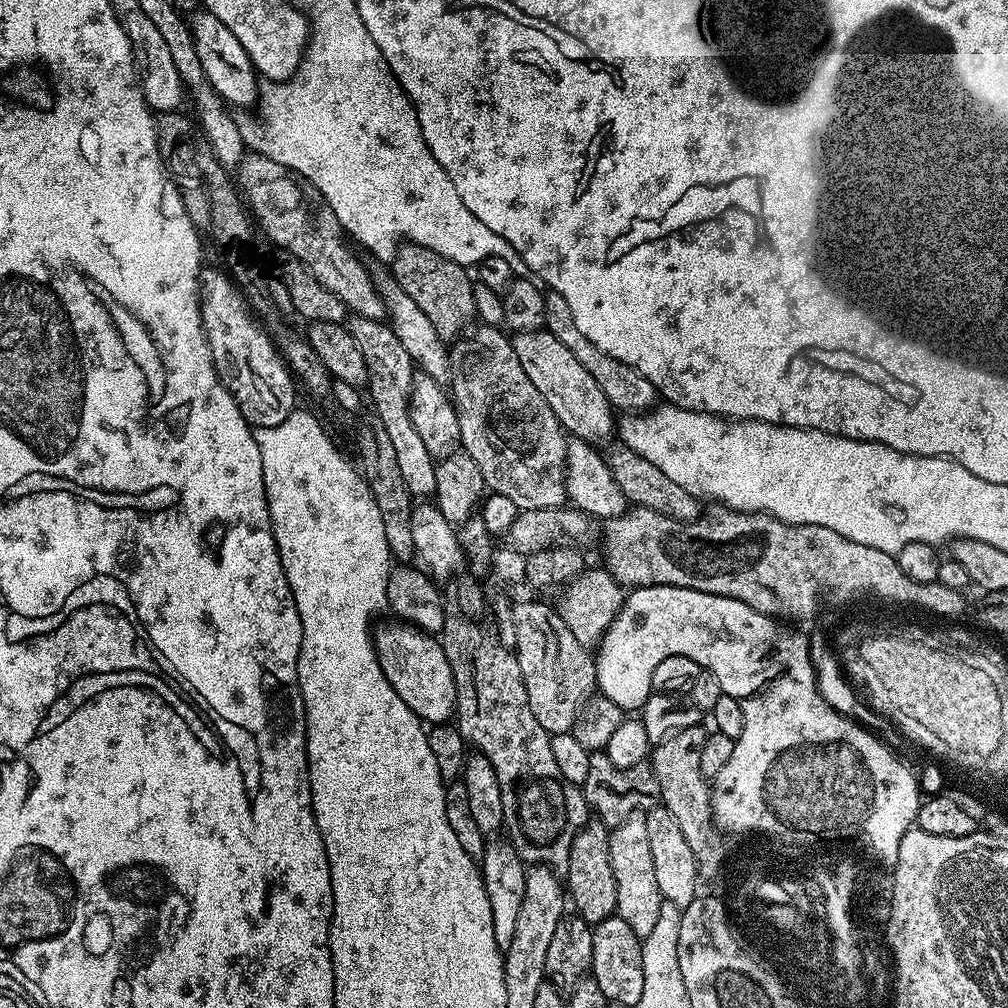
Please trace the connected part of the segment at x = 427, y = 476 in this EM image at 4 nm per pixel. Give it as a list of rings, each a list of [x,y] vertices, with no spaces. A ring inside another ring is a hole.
[[[353,315],[350,331],[358,342],[358,350],[362,350],[362,358],[366,358],[370,383],[366,392],[372,395],[374,415],[386,426],[386,434],[394,445],[394,454],[398,454],[398,467],[402,473],[402,482],[412,491],[413,497],[428,498],[436,491],[437,461],[426,450],[418,430],[414,430],[414,422],[410,422],[410,394],[414,379],[414,365],[410,354],[402,350],[402,342],[398,342],[398,334],[394,334],[391,324],[384,320],[371,320],[368,317]]]

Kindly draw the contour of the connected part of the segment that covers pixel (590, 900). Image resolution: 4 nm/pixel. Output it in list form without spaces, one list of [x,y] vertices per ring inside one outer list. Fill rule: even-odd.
[[[599,818],[581,828],[570,846],[570,854],[566,871],[566,890],[577,915],[593,926],[600,924],[608,916],[613,915],[617,906],[617,883],[614,882],[614,870],[610,862],[610,829]]]

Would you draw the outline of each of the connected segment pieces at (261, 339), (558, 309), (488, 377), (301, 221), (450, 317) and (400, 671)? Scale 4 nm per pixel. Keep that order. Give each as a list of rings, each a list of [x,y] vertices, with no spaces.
[[[205,267],[199,278],[200,317],[208,338],[208,349],[212,351],[212,361],[216,364],[221,383],[240,405],[249,425],[253,429],[273,428],[281,424],[291,412],[297,411],[297,385],[273,337],[269,333],[267,336],[256,325],[257,317],[246,303],[241,289],[225,273],[224,276]]]
[[[549,291],[544,297],[544,309],[546,310],[544,323],[547,331],[552,332],[554,338],[558,338],[558,342],[562,342],[562,346],[566,346],[566,350],[570,350],[570,354],[574,354],[574,358],[578,358],[582,366],[586,366],[586,370],[590,370],[594,382],[602,386],[602,394],[606,394],[613,409],[624,414],[640,414],[657,403],[656,387],[641,372],[618,362],[618,358],[610,358],[608,352],[598,350],[598,346],[594,346],[594,342],[590,342],[590,338],[586,338],[586,334],[578,330],[578,325],[574,322],[574,314],[570,314],[570,306],[566,298],[562,298],[562,294]]]
[[[480,326],[476,337],[457,356],[455,353],[450,364],[450,395],[456,405],[463,451],[478,462],[478,470],[482,470],[485,485],[492,492],[506,494],[506,498],[513,500],[514,506],[521,510],[558,508],[568,500],[564,473],[569,437],[560,427],[546,398],[538,394],[534,382],[530,382],[526,370],[522,370],[522,362],[516,360],[511,339],[499,327]]]
[[[253,151],[242,157],[236,174],[237,185],[259,229],[261,226],[278,247],[286,250],[293,259],[302,261],[316,278],[320,277],[320,272],[336,272],[336,268],[340,268],[336,256],[332,256],[332,244],[336,244],[336,236],[346,234],[345,230],[324,196],[308,179]]]
[[[404,242],[396,249],[396,257],[390,261],[390,271],[393,278],[414,298],[414,303],[430,318],[434,330],[445,342],[452,339],[467,326],[476,316],[474,306],[473,277],[468,277],[469,269],[462,264],[450,262],[450,258],[442,258],[442,254],[434,254],[421,244]]]
[[[395,623],[384,624],[374,632],[376,656],[390,686],[398,690],[398,698],[402,698],[421,721],[432,726],[451,721],[456,711],[456,687],[443,643],[435,635],[422,632],[411,624]]]

